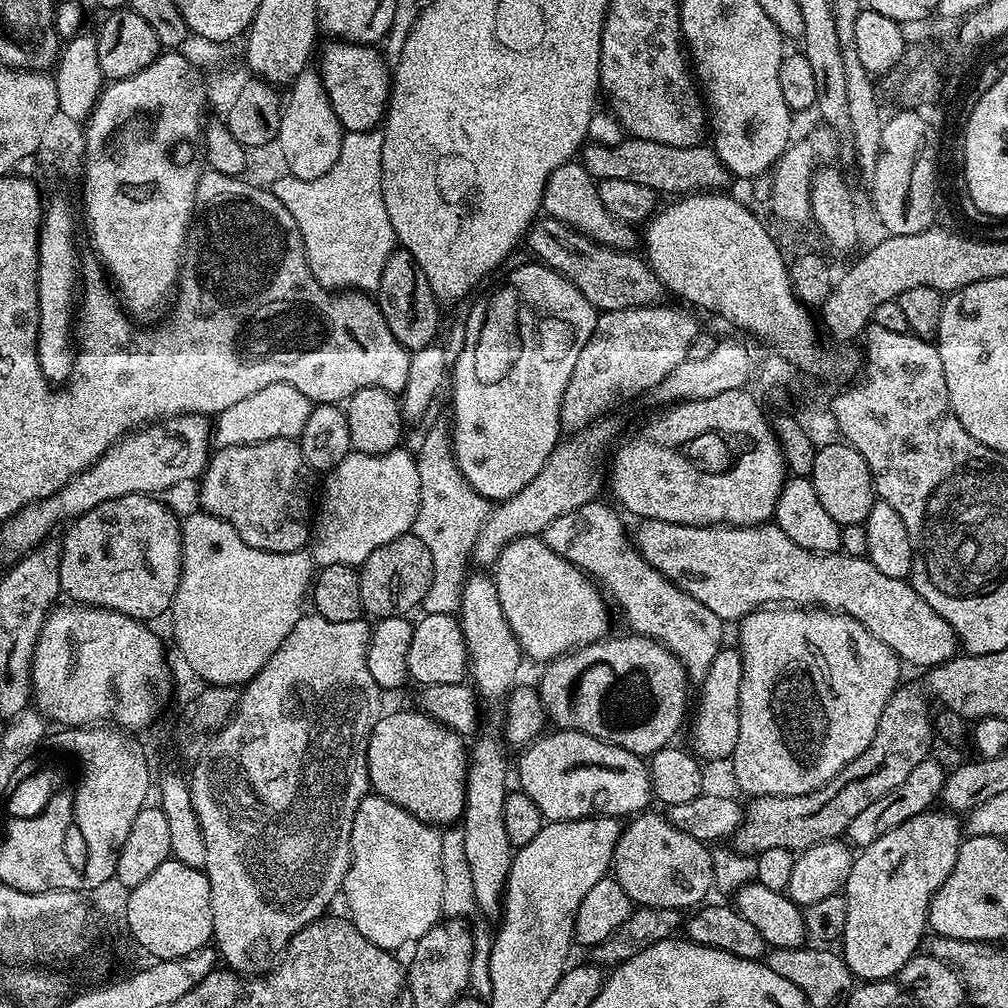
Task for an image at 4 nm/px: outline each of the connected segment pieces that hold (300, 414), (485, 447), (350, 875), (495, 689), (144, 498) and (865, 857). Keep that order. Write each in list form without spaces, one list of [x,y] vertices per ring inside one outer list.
[[[275,384],[258,390],[250,398],[242,398],[235,406],[218,413],[214,420],[214,440],[220,448],[229,448],[239,444],[257,444],[270,438],[286,438],[291,440],[299,437],[302,426],[310,418],[314,405],[294,386]]]
[[[531,262],[532,264],[520,264],[516,269],[513,270],[512,273],[508,276],[508,281],[505,282],[504,285],[501,286],[500,289],[497,290],[496,293],[492,296],[492,301],[488,304],[488,309],[484,312],[484,321],[480,324],[480,333],[476,336],[476,344],[474,339],[469,338],[464,341],[464,345],[462,346],[462,350],[459,355],[454,358],[454,365],[452,368],[452,379],[451,379],[450,388],[452,384],[452,420],[450,419],[452,425],[452,433],[453,433],[453,452],[456,455],[456,461],[459,464],[459,469],[462,470],[464,477],[468,482],[470,482],[473,489],[478,494],[482,494],[487,498],[490,502],[499,502],[502,500],[508,500],[511,496],[516,494],[518,490],[522,490],[522,486],[526,486],[528,483],[534,479],[534,477],[538,474],[538,470],[542,470],[542,466],[546,466],[546,462],[550,458],[550,454],[556,448],[556,445],[560,443],[562,439],[562,429],[560,427],[560,411],[562,410],[562,402],[564,401],[564,395],[566,394],[566,390],[568,389],[568,383],[570,382],[570,376],[574,374],[574,366],[578,363],[578,356],[582,354],[582,346],[586,346],[586,342],[590,342],[590,334],[594,334],[594,326],[596,325],[596,318],[598,315],[598,309],[596,309],[593,304],[590,302],[586,302],[586,298],[582,294],[582,290],[578,290],[578,286],[574,286],[572,281],[567,280],[565,276],[562,274],[558,274],[552,268],[548,268],[544,264],[539,262]]]
[[[375,794],[362,798],[354,814],[352,861],[344,879],[342,900],[348,903],[350,922],[374,946],[397,950],[412,946],[442,920],[442,832],[439,827],[423,824],[414,814]]]
[[[469,575],[465,579],[458,619],[468,647],[471,683],[485,701],[503,701],[517,683],[522,653],[510,622],[506,622],[506,614],[502,614],[502,602],[498,602],[496,581],[491,575]]]
[[[142,492],[126,494],[94,506],[94,510],[67,525],[68,533],[62,536],[60,546],[60,590],[69,601],[110,608],[145,622],[171,609],[180,581],[181,521],[160,500],[163,499]]]
[[[929,810],[923,812],[906,822],[902,822],[902,826],[894,826],[894,830],[882,834],[882,838],[878,838],[878,842],[870,842],[870,846],[861,848],[855,853],[852,869],[850,870],[850,878],[846,878],[842,889],[842,895],[846,897],[846,930],[842,937],[842,945],[844,944],[842,955],[857,981],[871,982],[873,980],[890,980],[899,977],[902,966],[906,966],[906,962],[910,962],[910,958],[921,951],[920,939],[923,938],[924,932],[927,933],[929,931],[928,907],[937,890],[946,882],[946,878],[950,878],[950,874],[954,870],[954,862],[958,862],[958,850],[960,849],[960,841],[962,839],[961,817],[947,810],[936,811]]]

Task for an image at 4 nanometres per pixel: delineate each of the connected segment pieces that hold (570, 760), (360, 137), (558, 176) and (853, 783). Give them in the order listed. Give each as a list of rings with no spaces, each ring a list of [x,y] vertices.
[[[550,732],[527,745],[521,751],[520,765],[514,768],[515,775],[520,775],[519,791],[536,803],[545,821],[584,820],[588,816],[631,818],[653,803],[645,757],[584,732]]]
[[[378,128],[368,132],[347,132],[343,138],[342,150],[339,151],[338,161],[335,162],[334,166],[330,166],[330,170],[326,170],[326,174],[322,174],[322,178],[303,180],[302,178],[289,174],[278,179],[270,187],[270,191],[278,198],[278,202],[282,202],[282,206],[286,206],[286,210],[290,210],[290,218],[294,218],[294,222],[298,222],[298,230],[302,234],[302,242],[306,250],[308,265],[314,274],[314,278],[323,288],[329,290],[355,290],[361,294],[375,293],[379,286],[379,279],[382,277],[382,270],[387,259],[390,258],[392,252],[398,248],[396,235],[394,234],[394,226],[390,226],[390,214],[386,214],[386,202],[382,198],[381,154],[383,141],[384,133]]]
[[[569,162],[558,166],[554,174],[546,182],[543,211],[553,220],[560,220],[574,230],[586,234],[594,242],[604,244],[607,248],[621,250],[635,249],[638,244],[638,232],[633,225],[622,222],[602,206],[602,198],[598,198],[597,181],[584,169],[583,163]]]
[[[897,687],[886,710],[882,710],[876,737],[870,746],[866,746],[866,750],[833,780],[810,794],[749,799],[745,818],[734,837],[735,851],[756,856],[766,850],[781,848],[799,854],[815,844],[843,837],[850,822],[854,822],[870,802],[878,802],[882,794],[890,794],[890,790],[901,784],[918,762],[929,759],[928,747],[934,741],[933,717],[928,712],[923,694],[904,687]]]

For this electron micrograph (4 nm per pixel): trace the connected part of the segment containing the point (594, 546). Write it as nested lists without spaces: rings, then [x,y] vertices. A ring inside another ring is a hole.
[[[600,503],[584,504],[562,518],[554,518],[542,533],[544,544],[550,546],[554,554],[584,571],[613,605],[620,604],[620,612],[635,635],[657,640],[684,663],[693,681],[703,681],[708,667],[725,643],[725,621],[720,620],[714,610],[706,610],[698,598],[690,598],[690,594],[654,570],[654,566],[642,558],[633,537],[624,533],[621,513],[615,507],[607,508]]]

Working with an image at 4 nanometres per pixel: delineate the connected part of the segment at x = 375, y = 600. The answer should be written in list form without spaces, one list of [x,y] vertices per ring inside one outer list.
[[[409,534],[394,538],[394,542],[386,542],[386,546],[378,546],[378,550],[359,565],[358,571],[362,609],[369,617],[408,616],[411,608],[419,609],[423,605],[426,590],[430,590],[434,558],[430,558],[430,550],[426,550],[426,542],[422,542],[422,538]]]

